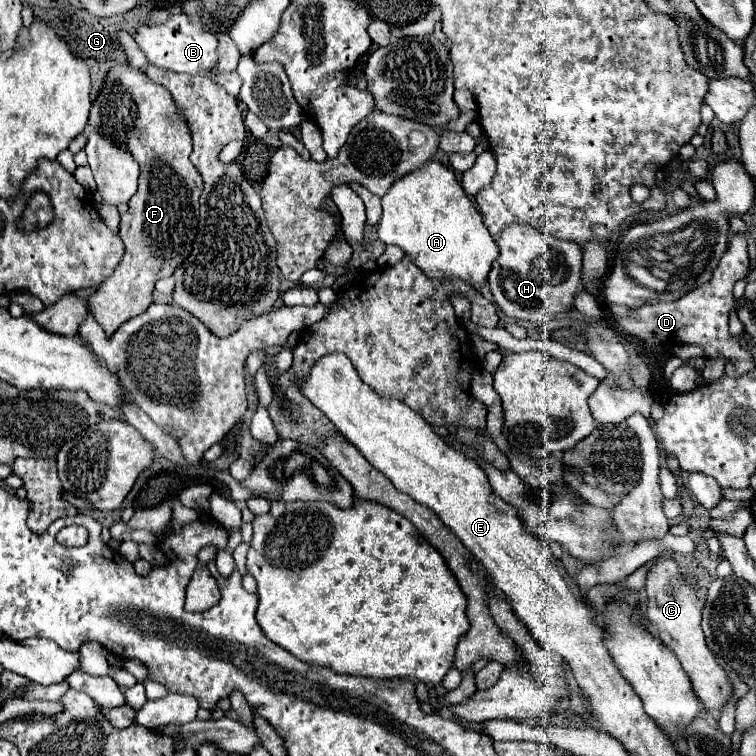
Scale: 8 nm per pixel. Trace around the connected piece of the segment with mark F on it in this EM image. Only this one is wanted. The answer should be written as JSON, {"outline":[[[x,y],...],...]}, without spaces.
{"outline":[[[117,64],[109,70],[93,100],[89,124],[101,136],[127,148],[141,166],[139,190],[129,202],[127,214],[121,216],[119,226],[119,238],[125,246],[123,260],[113,276],[87,300],[95,320],[107,334],[113,334],[123,322],[149,308],[155,282],[171,276],[189,256],[197,232],[197,208],[203,180],[189,162],[193,138],[181,108],[177,108],[167,88],[153,84],[139,68]]]}

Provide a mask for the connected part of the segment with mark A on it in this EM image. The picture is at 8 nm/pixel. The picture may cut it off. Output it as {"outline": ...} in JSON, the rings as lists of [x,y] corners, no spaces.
{"outline":[[[435,160],[405,174],[387,190],[383,196],[379,238],[387,246],[401,246],[429,276],[461,278],[471,286],[481,286],[487,280],[489,268],[499,256],[495,240],[485,228],[475,204],[455,178],[455,172]]]}

